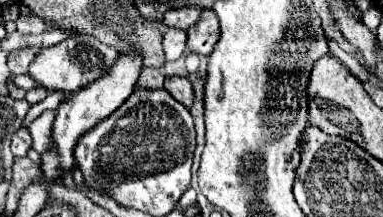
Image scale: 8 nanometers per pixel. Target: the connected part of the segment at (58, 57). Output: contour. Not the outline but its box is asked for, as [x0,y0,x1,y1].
[29,35,117,93]

